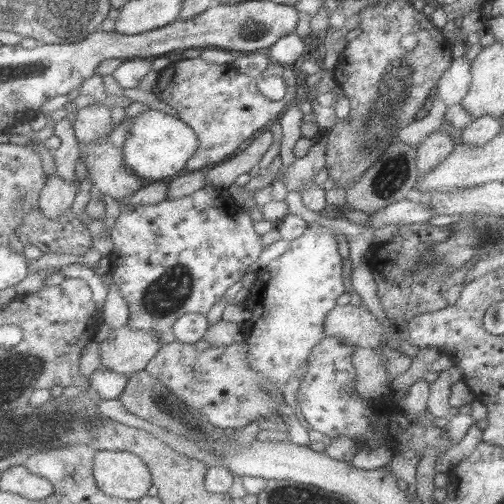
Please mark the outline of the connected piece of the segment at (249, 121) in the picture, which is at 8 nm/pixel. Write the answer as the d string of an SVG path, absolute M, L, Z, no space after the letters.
M191 58L171 62L163 71L160 72L156 82L151 90L162 102L168 104L178 112L179 118L183 119L197 132L201 145L196 156L188 162L188 170L195 172L197 170L208 170L213 166L228 161L255 138L268 129L271 124L277 121L283 112L296 101L297 96L297 67L291 65L281 65L272 63L268 70L261 78L269 75L281 77L287 84L285 97L279 101L269 100L267 96L263 96L257 88L255 78L247 74L241 73L234 64L209 64L203 58Z

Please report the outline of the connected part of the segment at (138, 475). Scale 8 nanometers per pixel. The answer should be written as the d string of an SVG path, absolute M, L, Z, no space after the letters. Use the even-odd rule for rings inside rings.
M98 450L94 466L97 485L108 496L139 501L154 486L148 463L132 452Z

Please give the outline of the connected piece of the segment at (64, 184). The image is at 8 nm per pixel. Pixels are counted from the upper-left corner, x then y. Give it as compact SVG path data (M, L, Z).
M55 173L48 177L48 184L42 190L40 196L40 210L45 212L51 220L63 216L79 194L79 181L73 183L59 178Z

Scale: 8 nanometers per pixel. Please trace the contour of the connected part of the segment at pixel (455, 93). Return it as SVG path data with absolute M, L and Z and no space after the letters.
M456 59L451 68L445 72L442 80L439 81L437 95L444 101L447 110L454 104L462 104L463 99L471 88L473 75L471 73L473 64L467 64L466 59Z

